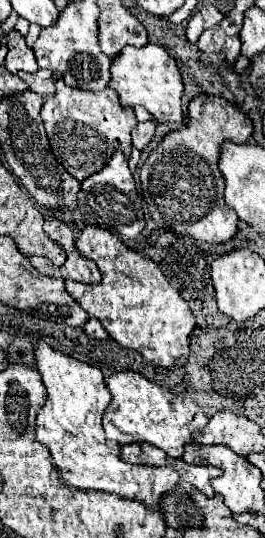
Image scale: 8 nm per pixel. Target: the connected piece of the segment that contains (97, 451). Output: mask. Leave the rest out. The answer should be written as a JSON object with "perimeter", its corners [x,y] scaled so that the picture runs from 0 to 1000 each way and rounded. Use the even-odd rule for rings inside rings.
{"perimeter":[[[143,636],[136,643],[136,677],[181,725],[174,751],[136,781],[136,818],[189,836],[234,892],[294,911],[408,914],[543,933],[566,948],[611,948],[619,918],[672,907],[679,885],[649,870],[483,862],[453,851],[453,829],[392,814],[385,770],[415,751],[415,729],[385,691],[362,680],[196,651],[174,636]]]}

